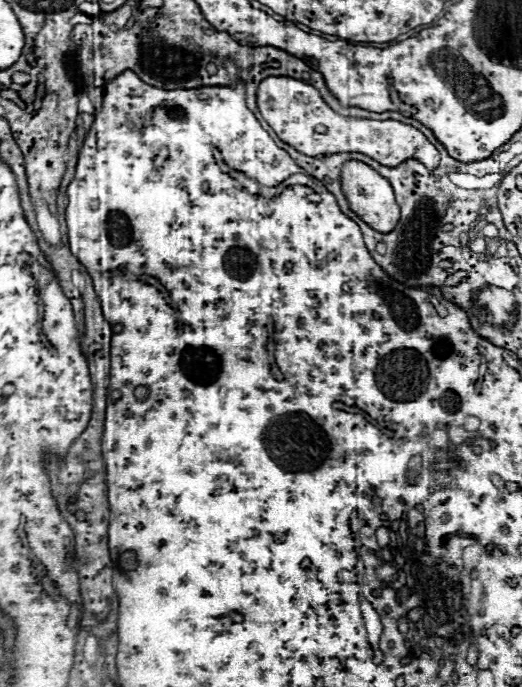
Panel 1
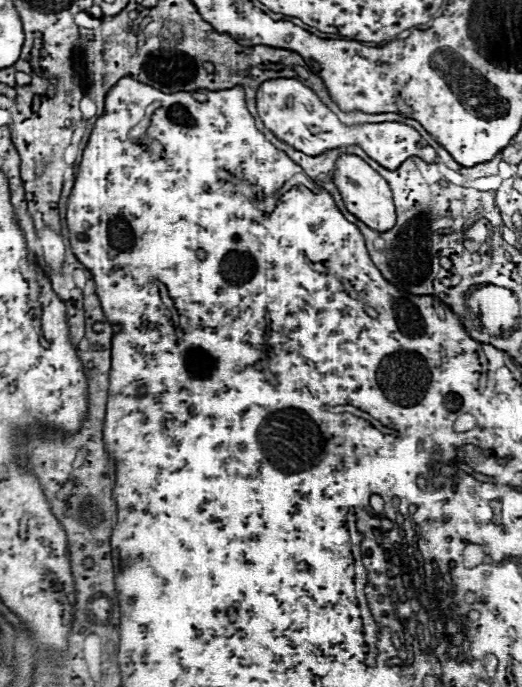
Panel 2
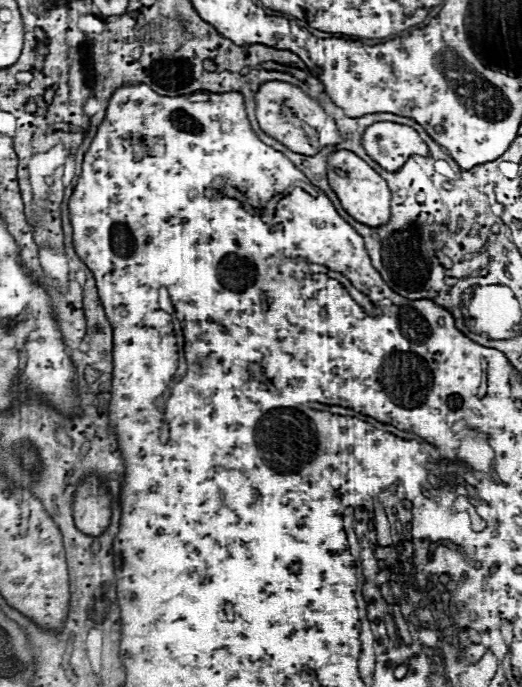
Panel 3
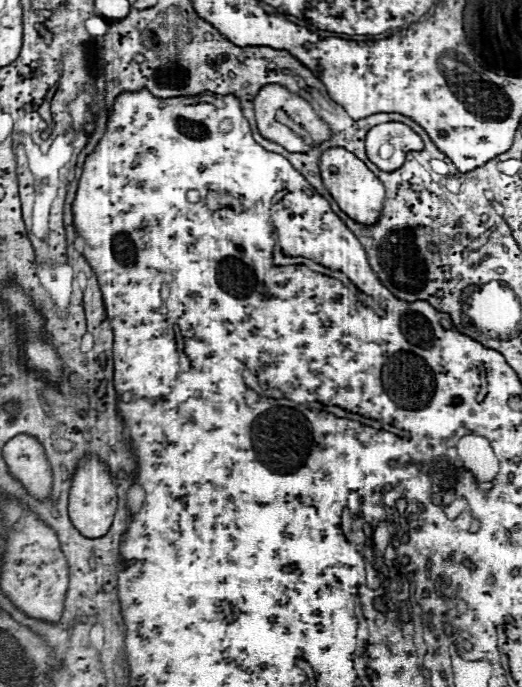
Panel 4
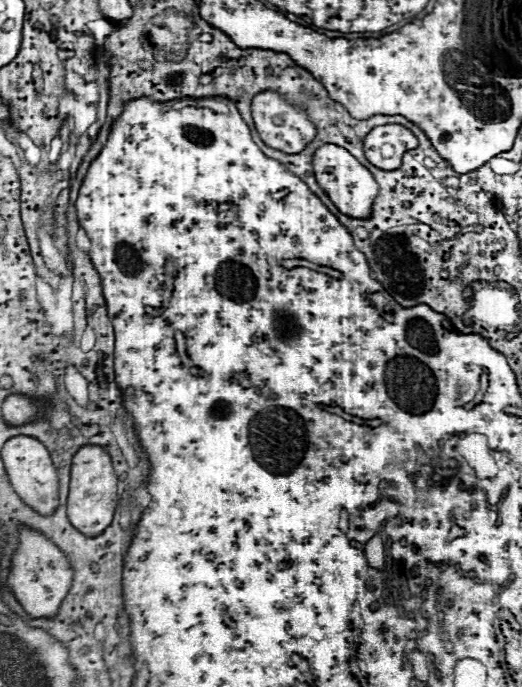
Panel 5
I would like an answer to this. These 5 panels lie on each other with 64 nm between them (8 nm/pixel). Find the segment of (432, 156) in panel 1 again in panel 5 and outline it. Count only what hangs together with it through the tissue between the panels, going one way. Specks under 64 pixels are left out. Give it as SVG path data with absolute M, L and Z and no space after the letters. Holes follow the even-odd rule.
M274 90L260 92L260 94L254 96L254 100L252 100L252 116L254 116L254 124L256 124L256 130L258 130L260 138L268 146L278 148L278 150L288 152L288 154L296 154L296 152L304 150L308 146L308 142L312 142L316 138L316 134L318 134L316 126L310 122L308 112L302 110L300 106L296 106L296 104L290 104L284 96L280 96ZM400 124L376 126L364 138L366 158L380 170L396 170L402 164L402 154L416 146L418 138Z

